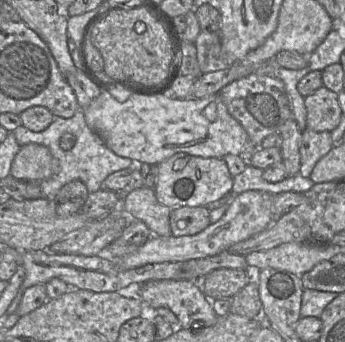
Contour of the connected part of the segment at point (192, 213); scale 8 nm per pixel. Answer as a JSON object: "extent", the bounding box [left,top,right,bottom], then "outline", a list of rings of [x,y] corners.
{"extent":[169,206,211,237],"outline":[[[204,206],[172,208],[169,222],[171,235],[175,237],[195,235],[211,224],[209,210]]]}

